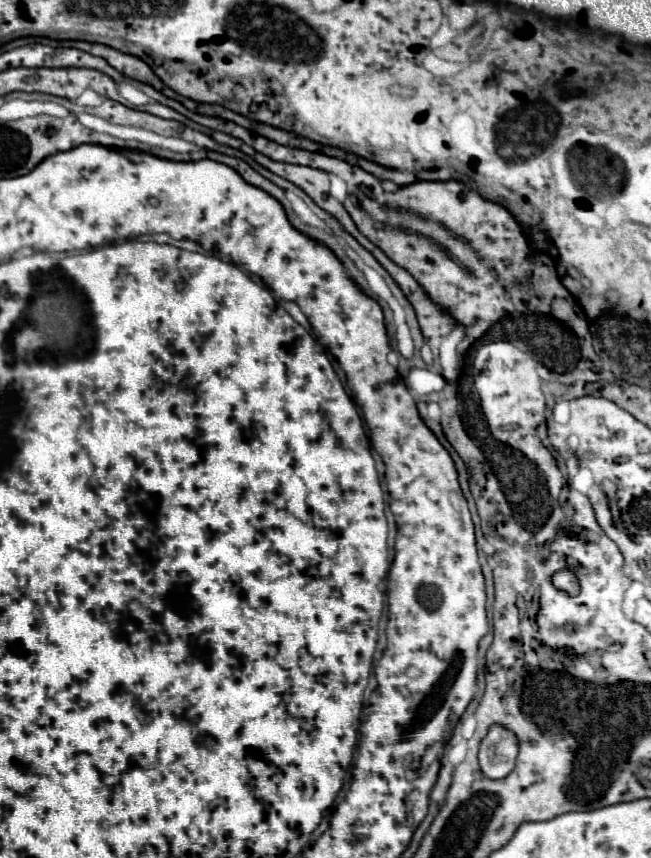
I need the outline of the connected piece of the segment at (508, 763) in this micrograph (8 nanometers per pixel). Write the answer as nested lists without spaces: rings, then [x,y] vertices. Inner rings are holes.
[[[492,726],[480,744],[480,768],[486,778],[500,780],[514,770],[518,756],[518,740],[504,726]]]

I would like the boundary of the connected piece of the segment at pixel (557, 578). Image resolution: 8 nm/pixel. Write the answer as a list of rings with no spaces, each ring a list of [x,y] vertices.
[[[562,570],[562,572],[556,572],[554,574],[554,584],[560,588],[560,590],[564,590],[564,592],[568,592],[568,594],[578,594],[578,580],[576,580],[576,576],[570,572],[570,570]]]

